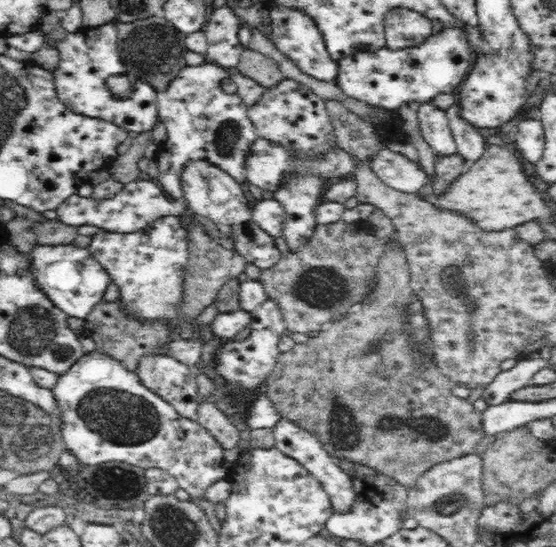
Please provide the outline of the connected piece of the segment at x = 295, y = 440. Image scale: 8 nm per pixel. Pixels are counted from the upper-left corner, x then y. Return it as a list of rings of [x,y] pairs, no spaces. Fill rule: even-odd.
[[[283,417],[273,426],[272,431],[275,446],[287,456],[300,462],[317,479],[317,482],[329,495],[333,510],[346,511],[350,504],[355,501],[355,491],[353,491],[351,477],[343,471],[338,461],[323,448],[316,435],[311,430],[303,428],[302,424],[294,423]]]

